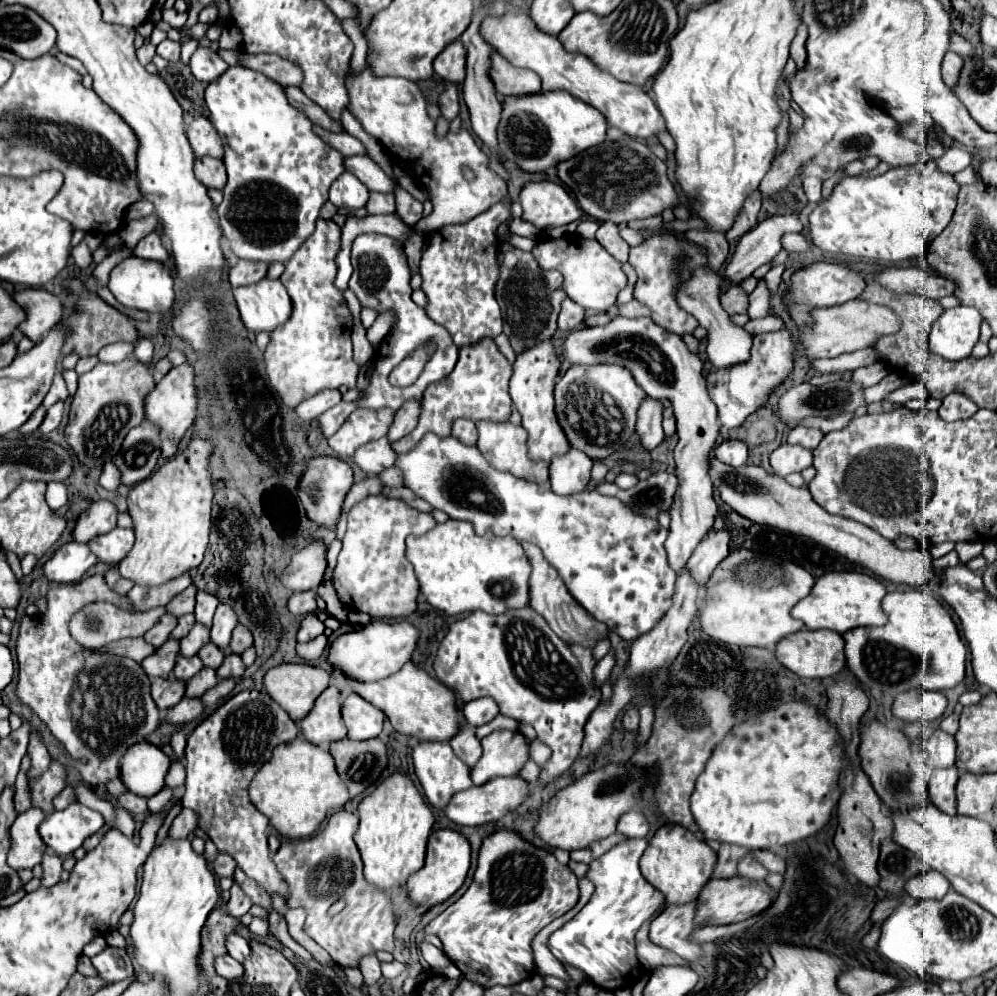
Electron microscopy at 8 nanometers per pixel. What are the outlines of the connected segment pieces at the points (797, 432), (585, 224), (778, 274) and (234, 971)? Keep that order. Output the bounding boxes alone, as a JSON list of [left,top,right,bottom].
[[787,426,823,450],[577,220,599,238],[763,265,785,296],[215,954,245,980]]

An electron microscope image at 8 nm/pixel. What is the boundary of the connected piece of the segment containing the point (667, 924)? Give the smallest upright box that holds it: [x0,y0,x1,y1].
[649,902,701,964]

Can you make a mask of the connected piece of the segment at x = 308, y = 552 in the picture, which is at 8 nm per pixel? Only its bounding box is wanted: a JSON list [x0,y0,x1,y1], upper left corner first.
[283,540,327,592]

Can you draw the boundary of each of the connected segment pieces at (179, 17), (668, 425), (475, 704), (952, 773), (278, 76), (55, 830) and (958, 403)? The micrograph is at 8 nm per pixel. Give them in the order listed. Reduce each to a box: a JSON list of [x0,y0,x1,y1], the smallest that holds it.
[[163,8,187,28],[663,406,675,438],[463,698,499,728],[929,768,959,814],[239,54,303,86],[39,802,105,856],[939,394,977,422]]

